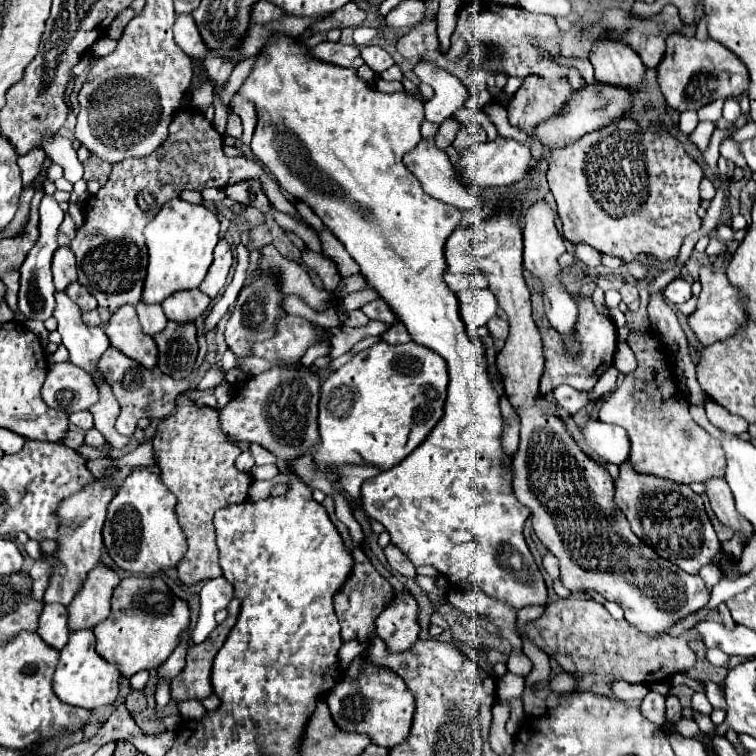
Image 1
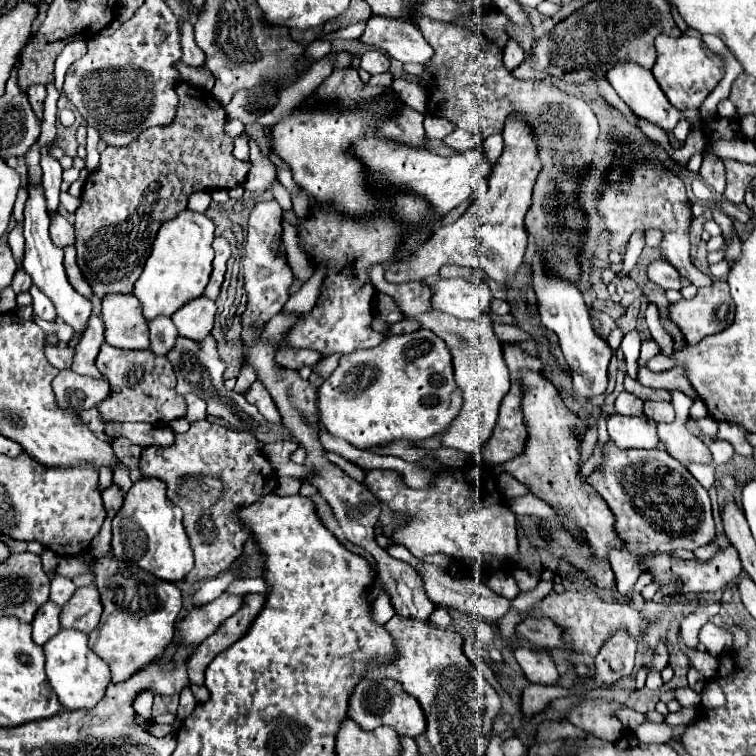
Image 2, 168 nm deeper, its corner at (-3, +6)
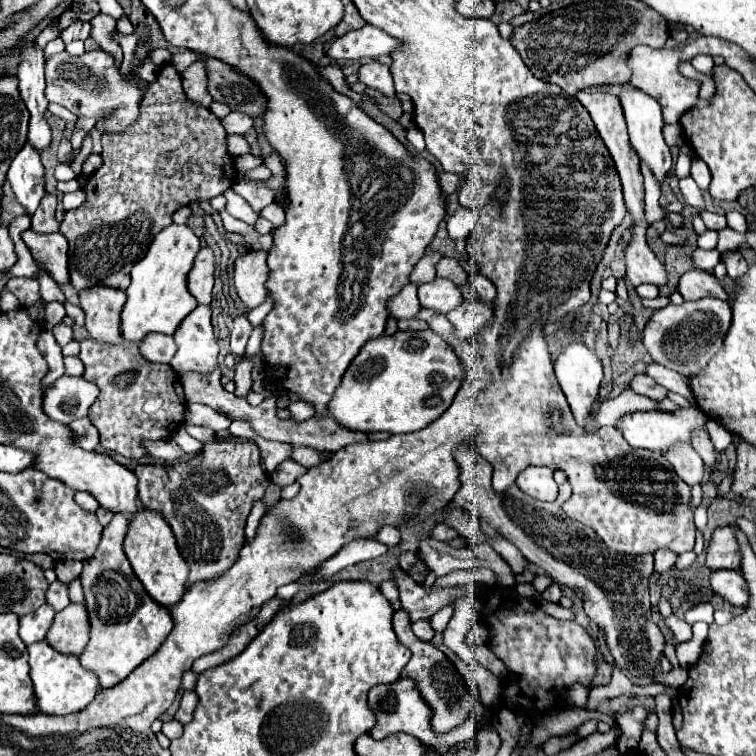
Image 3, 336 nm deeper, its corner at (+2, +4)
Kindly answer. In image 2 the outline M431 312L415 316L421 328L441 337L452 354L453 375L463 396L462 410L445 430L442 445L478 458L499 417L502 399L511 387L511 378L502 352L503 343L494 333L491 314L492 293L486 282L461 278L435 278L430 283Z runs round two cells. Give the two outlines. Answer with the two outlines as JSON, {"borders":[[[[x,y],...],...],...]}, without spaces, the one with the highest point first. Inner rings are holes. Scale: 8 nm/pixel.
{"borders":[[[[435,278],[430,286],[433,310],[462,320],[476,319],[481,313],[491,312],[493,296],[486,282]]],[[[432,310],[414,317],[421,328],[428,329],[441,337],[452,354],[453,375],[463,396],[462,410],[445,430],[442,445],[478,458],[499,417],[502,399],[511,387],[511,378],[502,352],[503,343],[494,333],[491,312],[481,313],[471,320],[462,320],[453,315]]]]}

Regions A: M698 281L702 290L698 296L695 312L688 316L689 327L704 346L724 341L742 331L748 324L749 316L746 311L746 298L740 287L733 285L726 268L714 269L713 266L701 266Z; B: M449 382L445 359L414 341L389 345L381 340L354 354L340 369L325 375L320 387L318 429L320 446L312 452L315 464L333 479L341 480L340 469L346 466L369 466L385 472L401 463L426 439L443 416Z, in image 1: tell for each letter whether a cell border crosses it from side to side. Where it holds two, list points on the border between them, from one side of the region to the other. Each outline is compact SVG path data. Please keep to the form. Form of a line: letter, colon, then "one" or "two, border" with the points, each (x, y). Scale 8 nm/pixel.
A: one
B: one

